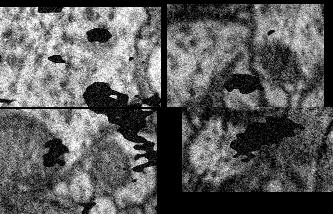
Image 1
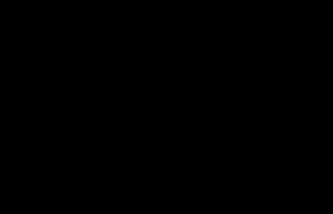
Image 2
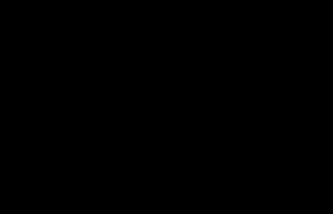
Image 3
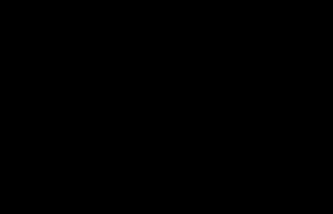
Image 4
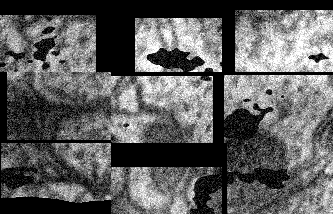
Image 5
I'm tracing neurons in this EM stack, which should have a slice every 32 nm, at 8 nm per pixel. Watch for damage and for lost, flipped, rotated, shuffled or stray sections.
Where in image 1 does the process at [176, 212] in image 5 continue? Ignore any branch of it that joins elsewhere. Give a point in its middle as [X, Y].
[102, 212]

